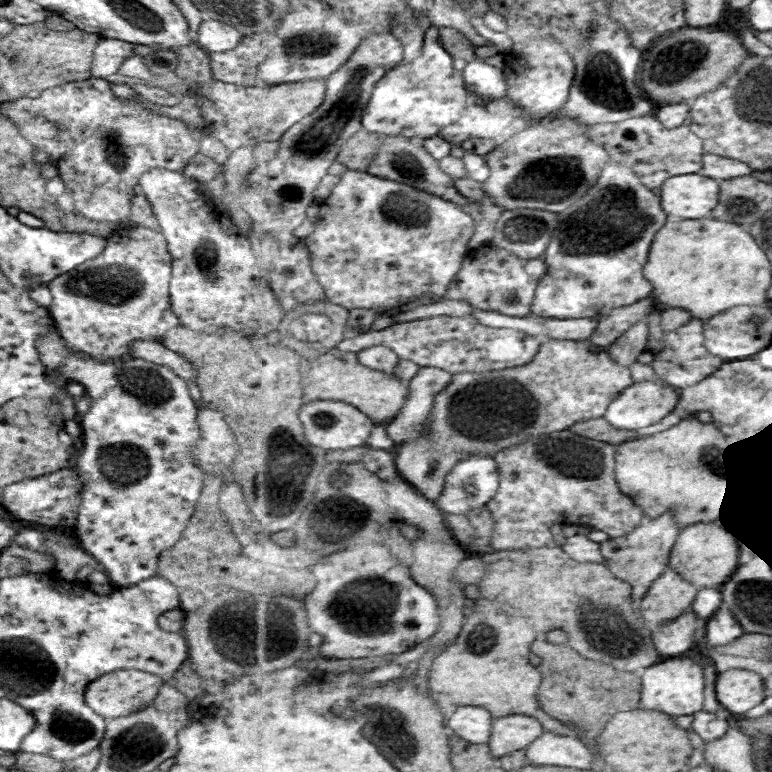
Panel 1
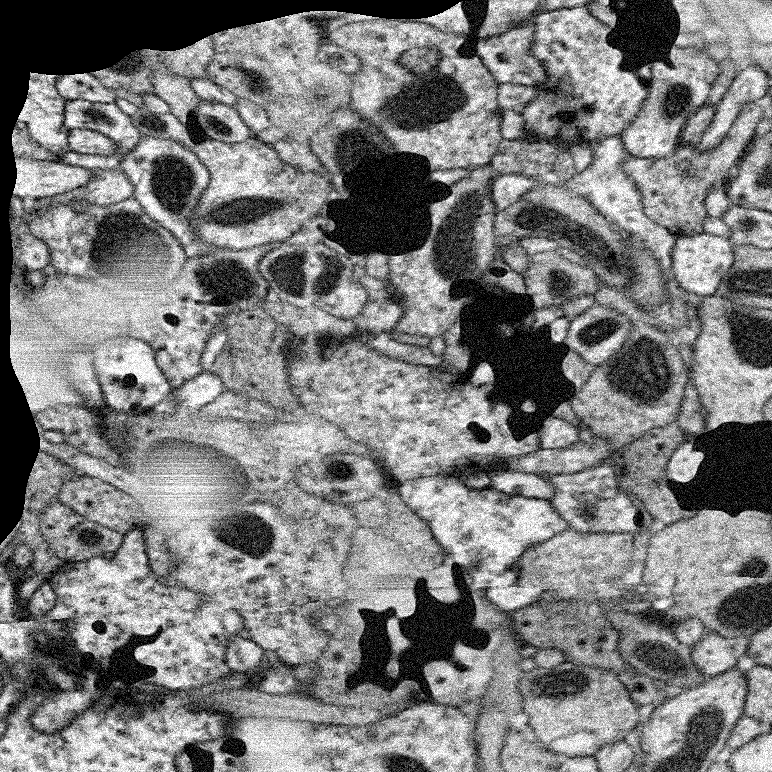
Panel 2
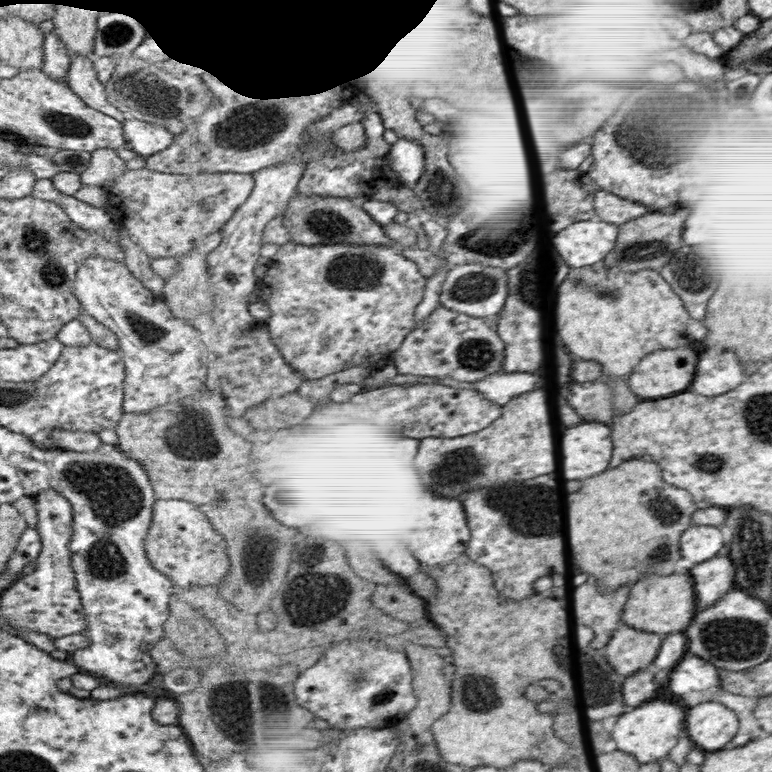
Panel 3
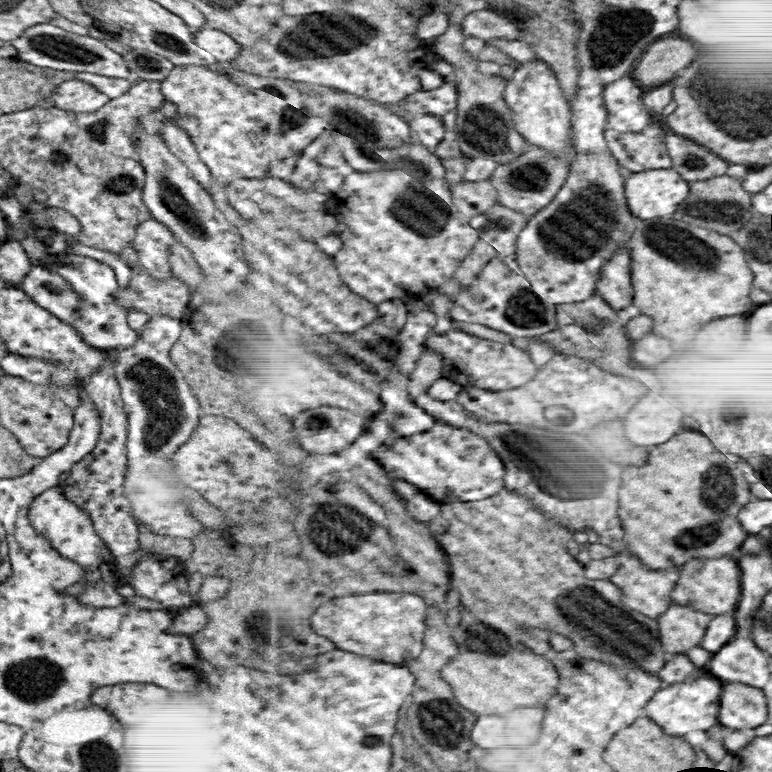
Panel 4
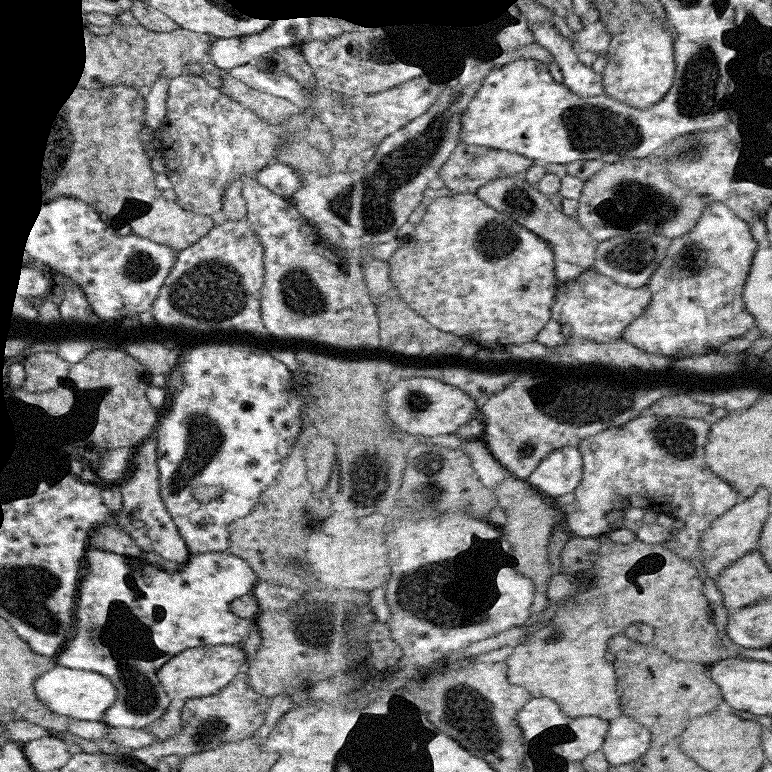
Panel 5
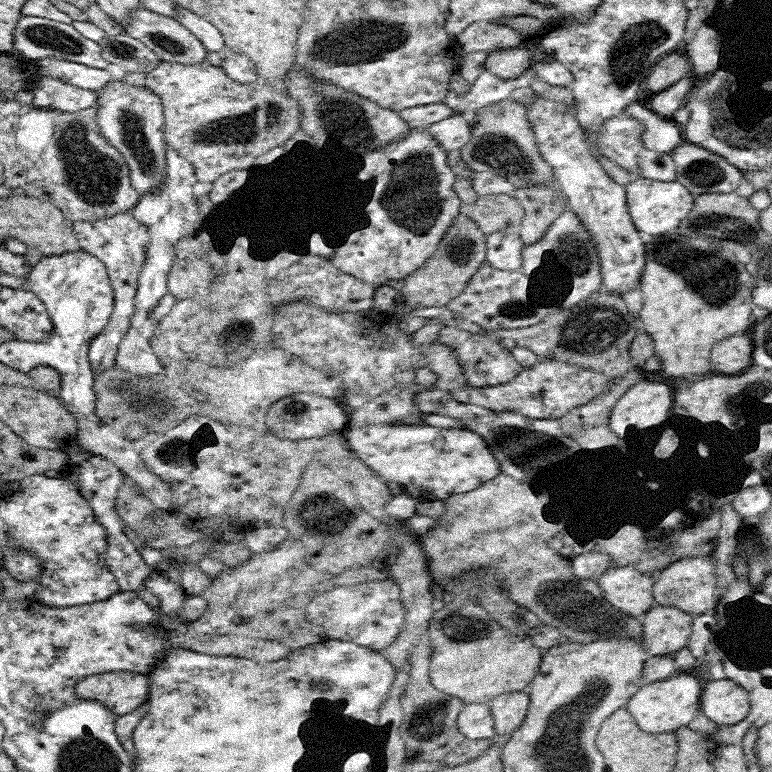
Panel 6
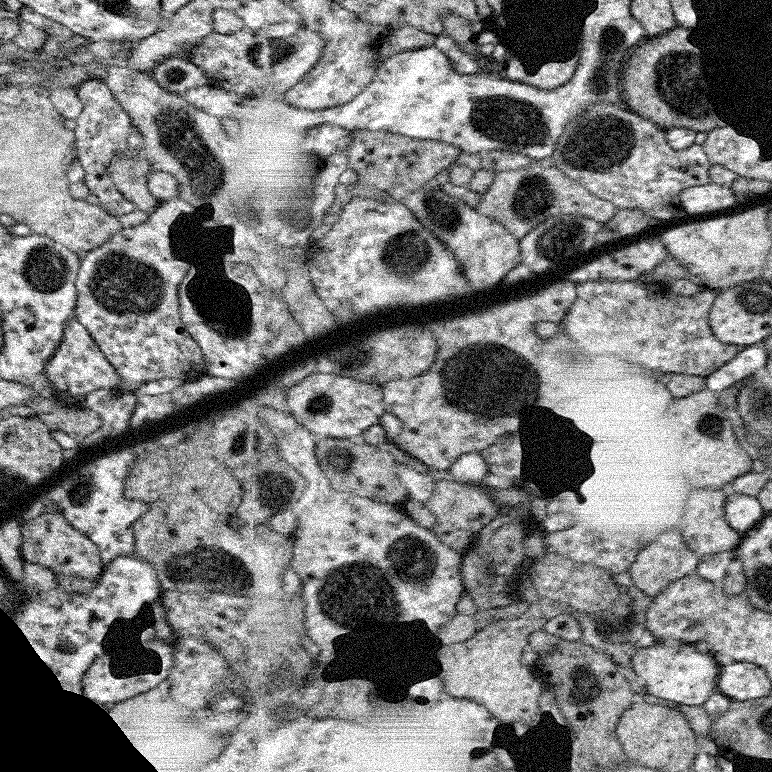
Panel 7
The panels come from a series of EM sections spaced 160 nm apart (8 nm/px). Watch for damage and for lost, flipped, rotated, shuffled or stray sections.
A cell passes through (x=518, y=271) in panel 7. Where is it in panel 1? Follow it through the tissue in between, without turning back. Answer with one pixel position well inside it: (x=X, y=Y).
(x=494, y=279)

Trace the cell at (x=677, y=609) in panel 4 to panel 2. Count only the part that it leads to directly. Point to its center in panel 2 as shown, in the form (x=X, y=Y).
(x=766, y=687)

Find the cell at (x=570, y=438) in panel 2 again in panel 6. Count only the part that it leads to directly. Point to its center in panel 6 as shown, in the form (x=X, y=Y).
(x=487, y=363)

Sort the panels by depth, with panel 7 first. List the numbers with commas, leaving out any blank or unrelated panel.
7, 5, 1, 3, 4, 6, 2

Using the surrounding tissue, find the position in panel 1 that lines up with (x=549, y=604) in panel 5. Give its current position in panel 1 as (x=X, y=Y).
(x=470, y=614)

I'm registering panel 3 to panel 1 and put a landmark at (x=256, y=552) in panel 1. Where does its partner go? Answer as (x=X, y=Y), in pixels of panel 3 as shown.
(x=242, y=638)

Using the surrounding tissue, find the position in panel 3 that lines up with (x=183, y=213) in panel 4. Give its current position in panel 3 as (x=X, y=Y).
(x=113, y=303)

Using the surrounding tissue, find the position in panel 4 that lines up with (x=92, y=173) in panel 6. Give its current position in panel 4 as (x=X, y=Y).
(x=104, y=182)

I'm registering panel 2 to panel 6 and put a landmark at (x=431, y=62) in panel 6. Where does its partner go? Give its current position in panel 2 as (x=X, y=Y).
(x=472, y=124)

